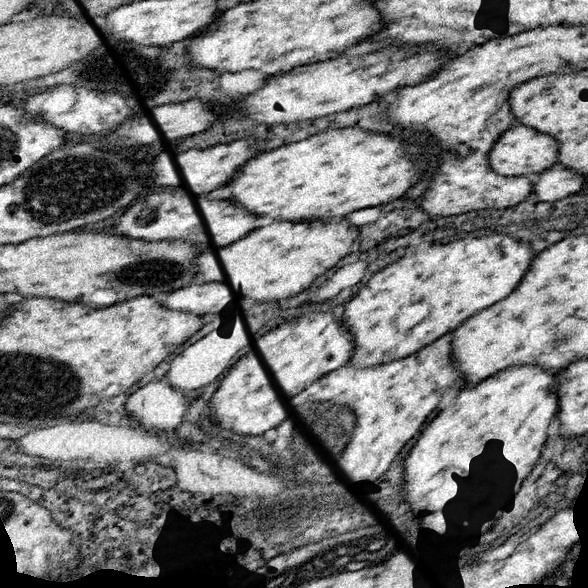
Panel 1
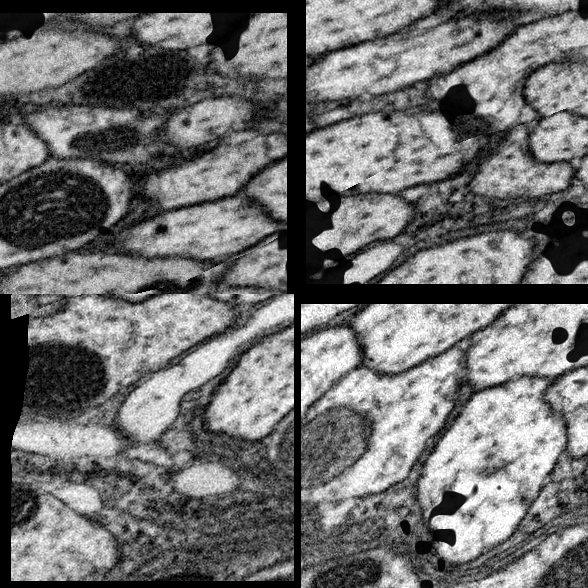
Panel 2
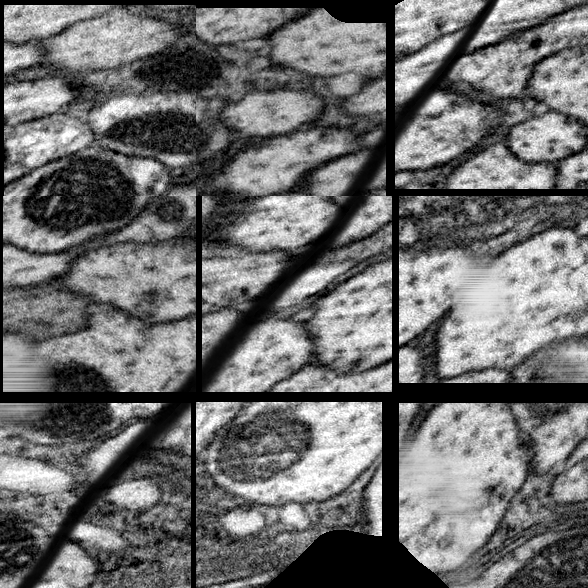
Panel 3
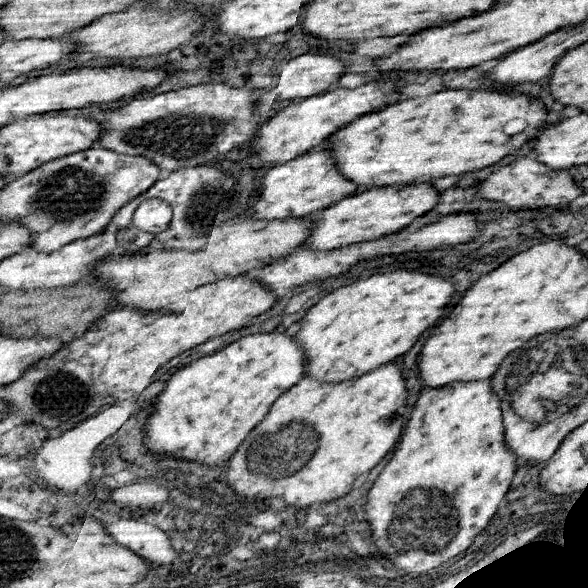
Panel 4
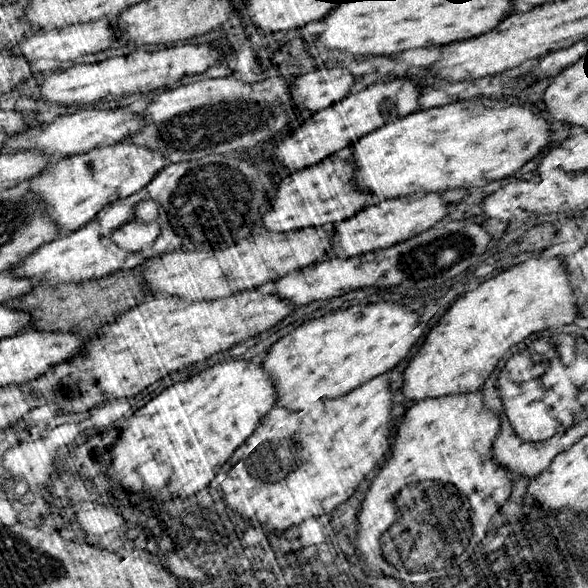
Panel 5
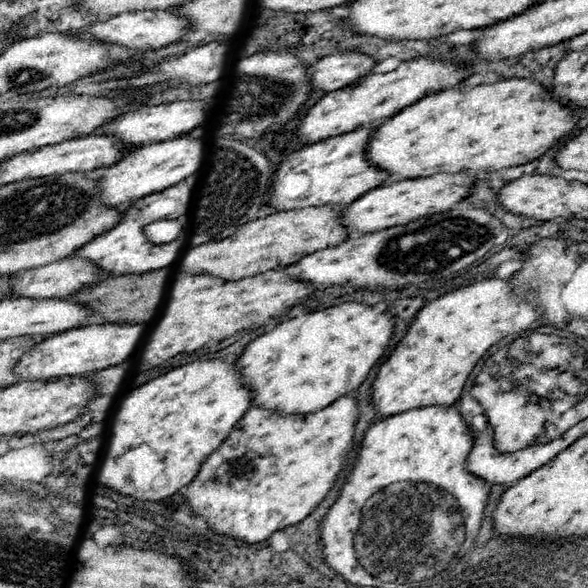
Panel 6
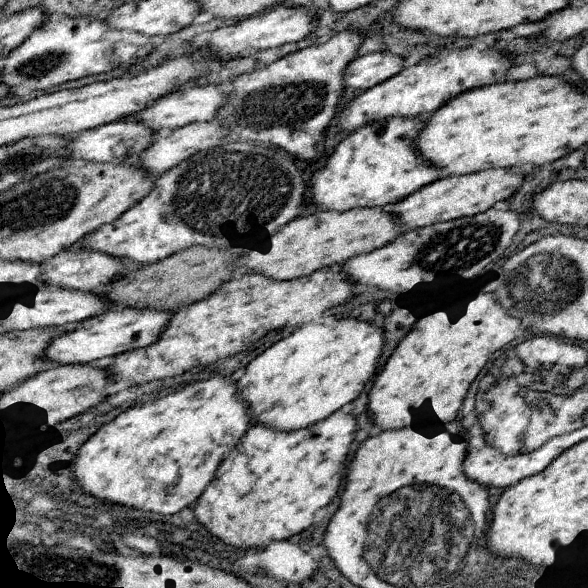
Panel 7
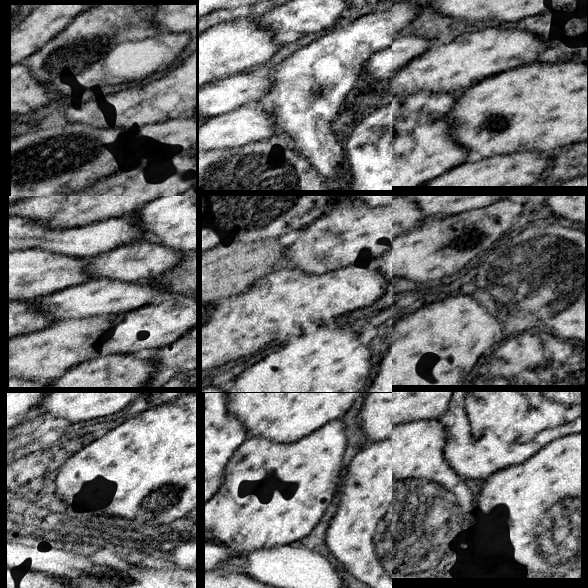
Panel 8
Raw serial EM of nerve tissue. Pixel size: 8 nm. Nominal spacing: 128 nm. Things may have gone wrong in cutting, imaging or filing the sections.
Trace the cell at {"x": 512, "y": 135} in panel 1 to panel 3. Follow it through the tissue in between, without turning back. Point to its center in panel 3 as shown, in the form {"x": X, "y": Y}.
{"x": 549, "y": 139}

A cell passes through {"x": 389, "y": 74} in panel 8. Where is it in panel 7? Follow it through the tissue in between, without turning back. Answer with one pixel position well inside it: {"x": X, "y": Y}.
{"x": 367, "y": 71}

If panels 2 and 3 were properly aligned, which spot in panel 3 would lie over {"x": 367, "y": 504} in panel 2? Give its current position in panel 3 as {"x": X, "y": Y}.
{"x": 328, "y": 499}

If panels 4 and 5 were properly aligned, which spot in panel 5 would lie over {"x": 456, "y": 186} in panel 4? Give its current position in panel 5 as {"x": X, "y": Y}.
{"x": 443, "y": 206}

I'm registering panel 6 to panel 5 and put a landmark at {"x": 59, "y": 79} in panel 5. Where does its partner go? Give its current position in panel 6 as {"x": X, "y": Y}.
{"x": 80, "y": 75}

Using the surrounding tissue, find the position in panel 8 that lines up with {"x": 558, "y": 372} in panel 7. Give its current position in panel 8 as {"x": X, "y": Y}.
{"x": 554, "y": 365}

